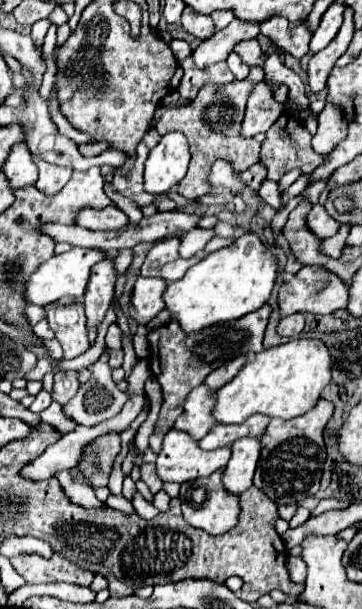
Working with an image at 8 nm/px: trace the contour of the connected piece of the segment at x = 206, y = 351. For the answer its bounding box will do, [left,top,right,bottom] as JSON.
[147,304,271,452]

